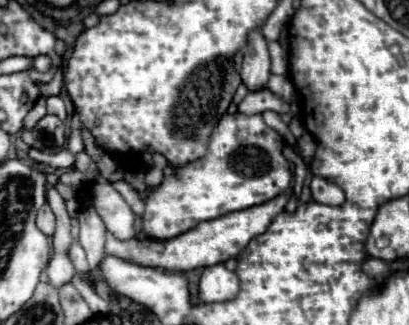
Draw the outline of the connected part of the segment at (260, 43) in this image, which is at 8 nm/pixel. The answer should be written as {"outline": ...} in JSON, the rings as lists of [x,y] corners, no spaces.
{"outline":[[[253,31],[249,33],[245,59],[241,65],[241,79],[249,91],[261,91],[267,87],[269,77],[271,77],[271,71],[269,71],[267,41],[261,35],[261,31]]]}

